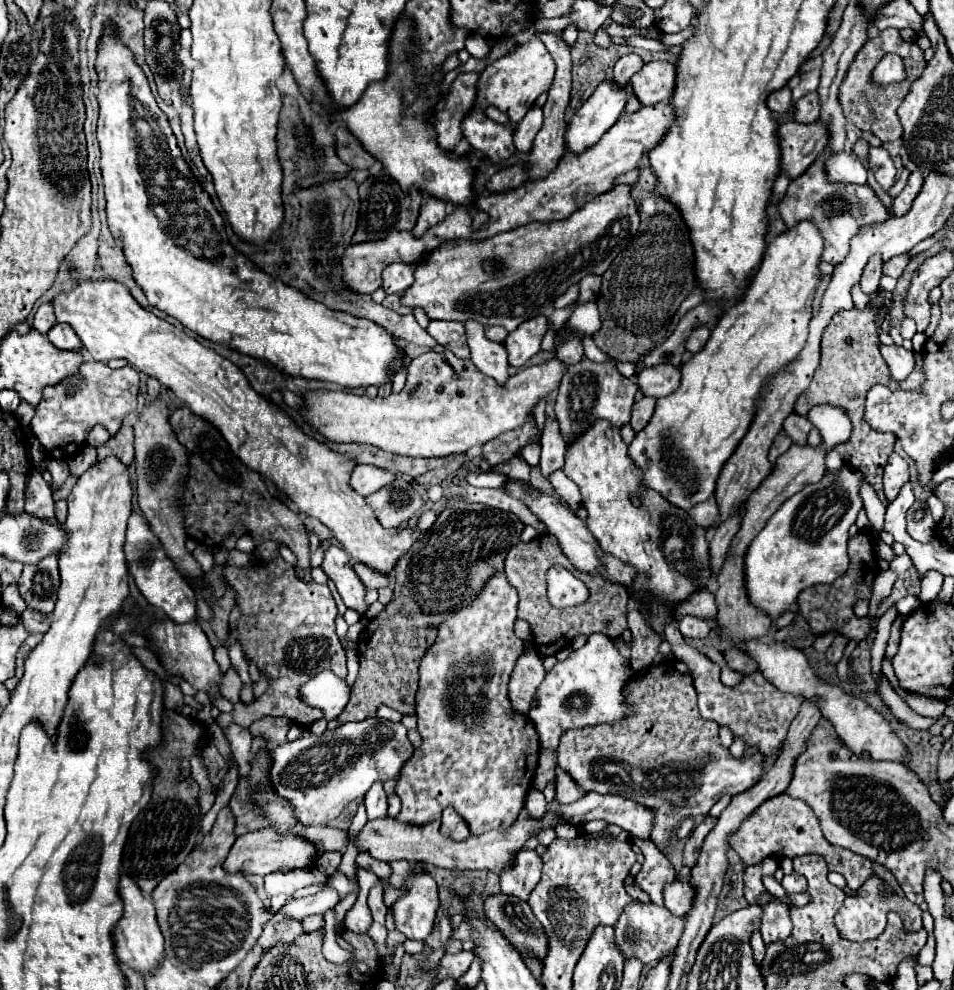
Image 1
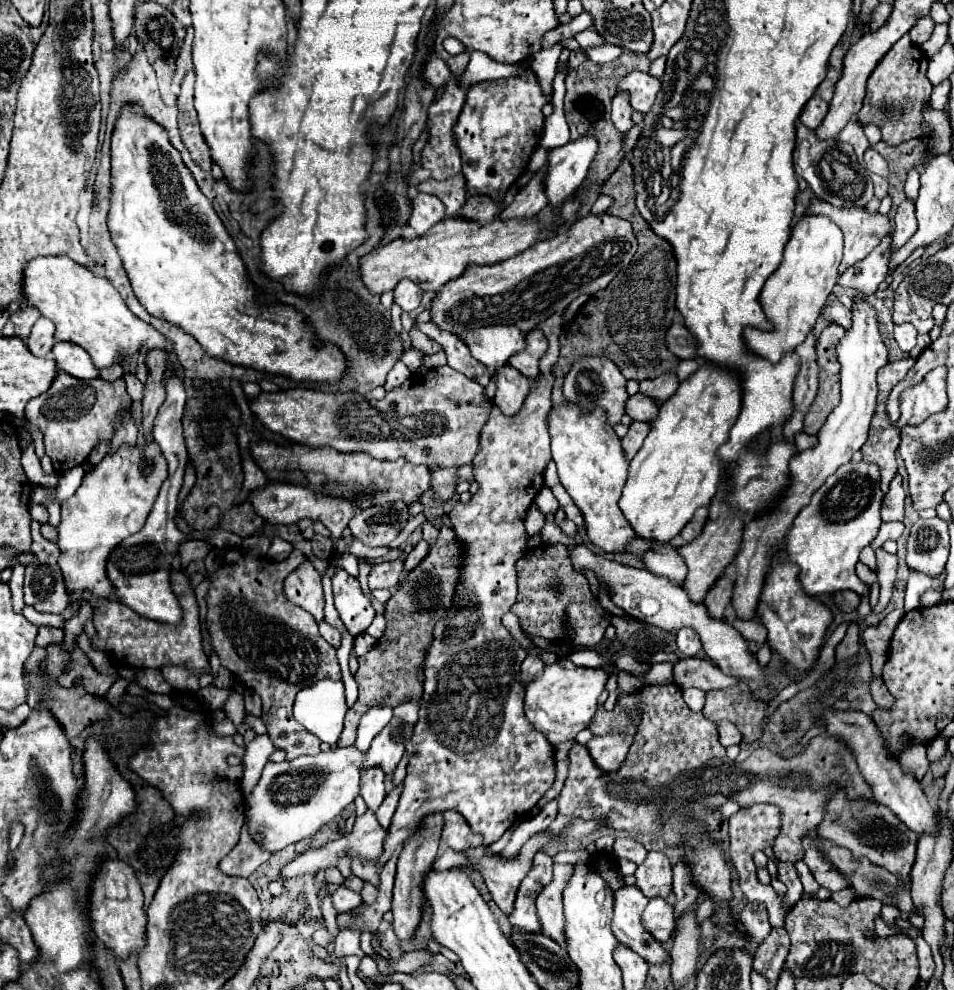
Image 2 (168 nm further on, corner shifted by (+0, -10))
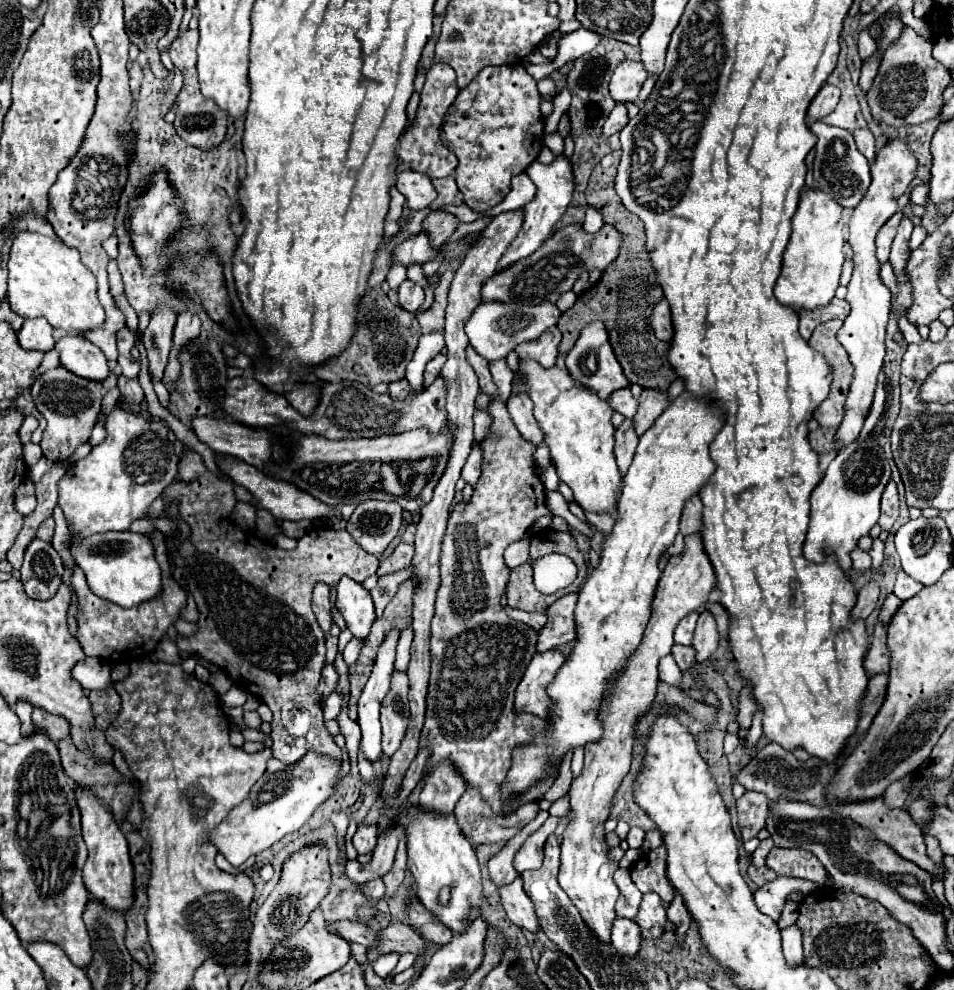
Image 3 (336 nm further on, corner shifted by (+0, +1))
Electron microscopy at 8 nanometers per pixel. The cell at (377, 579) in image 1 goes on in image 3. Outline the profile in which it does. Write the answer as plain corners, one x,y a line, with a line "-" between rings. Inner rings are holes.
400,542
400,544
394,548
394,552
380,564
380,568
378,568
378,576
392,574
392,572
398,572
398,570
408,568
412,556
414,556
414,548
412,548
412,544
404,544
404,542

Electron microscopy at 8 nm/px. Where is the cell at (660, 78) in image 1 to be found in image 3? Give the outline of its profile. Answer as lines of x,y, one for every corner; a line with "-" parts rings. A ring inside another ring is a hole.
624,60
612,74
610,96
616,102
634,102
646,78
648,78
648,72
642,62

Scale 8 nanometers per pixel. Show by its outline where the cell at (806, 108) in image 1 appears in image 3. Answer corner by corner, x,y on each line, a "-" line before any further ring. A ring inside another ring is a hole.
824,84
820,88
820,92
816,94
816,98
812,100
812,104
808,106
808,118
814,122
814,120
822,120
824,116
828,116
836,104
840,100
840,90
832,84

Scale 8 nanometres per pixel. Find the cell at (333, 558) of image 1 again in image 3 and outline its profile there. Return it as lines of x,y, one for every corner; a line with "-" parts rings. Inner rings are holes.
342,578
336,590
338,590
336,608
342,614
348,630
352,632
354,638
364,640
370,632
372,622
376,620
370,592
350,578

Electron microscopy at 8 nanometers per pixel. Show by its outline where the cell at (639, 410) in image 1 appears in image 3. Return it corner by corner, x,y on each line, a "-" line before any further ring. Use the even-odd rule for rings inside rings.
624,420
622,426
616,430
616,446
614,446
616,462
618,462
622,476
628,472
628,466
632,464
632,456
636,452
636,446
638,446
638,436
634,434
632,420

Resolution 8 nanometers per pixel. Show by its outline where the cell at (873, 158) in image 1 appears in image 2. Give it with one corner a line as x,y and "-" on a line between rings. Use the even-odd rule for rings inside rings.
872,147
866,151
864,161
866,161
866,169
868,169
870,173
876,173
876,175
880,175
880,177
888,177
888,175
890,175
890,169
888,169
886,159
884,159
880,153
876,153

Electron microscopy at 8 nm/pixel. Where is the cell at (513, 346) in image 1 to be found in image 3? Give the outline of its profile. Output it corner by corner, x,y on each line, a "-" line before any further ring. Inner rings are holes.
552,326
538,340
530,340
516,346
516,352
520,358
532,358
540,362
544,368
552,368
558,358
560,340
562,340
562,332
556,326

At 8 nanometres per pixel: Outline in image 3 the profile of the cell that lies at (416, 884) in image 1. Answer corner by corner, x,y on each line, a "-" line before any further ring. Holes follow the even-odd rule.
436,764
436,768
424,778
420,804
442,814
452,812
466,788
468,784
460,780
460,772
456,772
452,764

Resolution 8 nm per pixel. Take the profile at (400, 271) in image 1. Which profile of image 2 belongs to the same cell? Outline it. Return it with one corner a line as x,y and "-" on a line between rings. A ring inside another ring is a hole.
402,279
400,285
396,285
396,289
394,289
394,303
400,305
402,311
414,311
420,305
422,293
424,291
420,291
420,287
416,287
416,283

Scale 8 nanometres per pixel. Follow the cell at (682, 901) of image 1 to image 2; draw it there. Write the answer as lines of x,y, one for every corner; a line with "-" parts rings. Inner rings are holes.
652,899
644,911
644,927
660,941
666,943
672,935
676,919
672,919
672,905
666,899

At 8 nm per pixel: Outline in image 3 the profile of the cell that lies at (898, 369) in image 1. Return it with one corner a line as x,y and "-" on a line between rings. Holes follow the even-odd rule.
898,138
888,140
876,152
876,160
870,166
872,184
870,184
868,192
864,194
864,200
860,200
860,204
854,208
852,218
848,222
848,246
852,248
850,258
854,264
854,272
852,272
852,280
848,284
846,302
850,304
852,310
850,310
848,318
844,320
842,328
838,330
838,342
846,348
846,352
850,356
850,362
854,366
854,380
852,380
848,400
846,400
846,414
838,428
838,440
844,446
854,442
860,436
866,414
874,400
878,372
882,368
884,350
886,350
884,334
886,334
888,314
892,308
892,292
880,280
880,262
876,258
874,238
876,238
878,230
886,224
886,220
898,210
896,200
898,200
898,196
902,196
906,192
908,184
914,180
916,168
918,168
918,160
912,154
912,150
908,148
908,144

